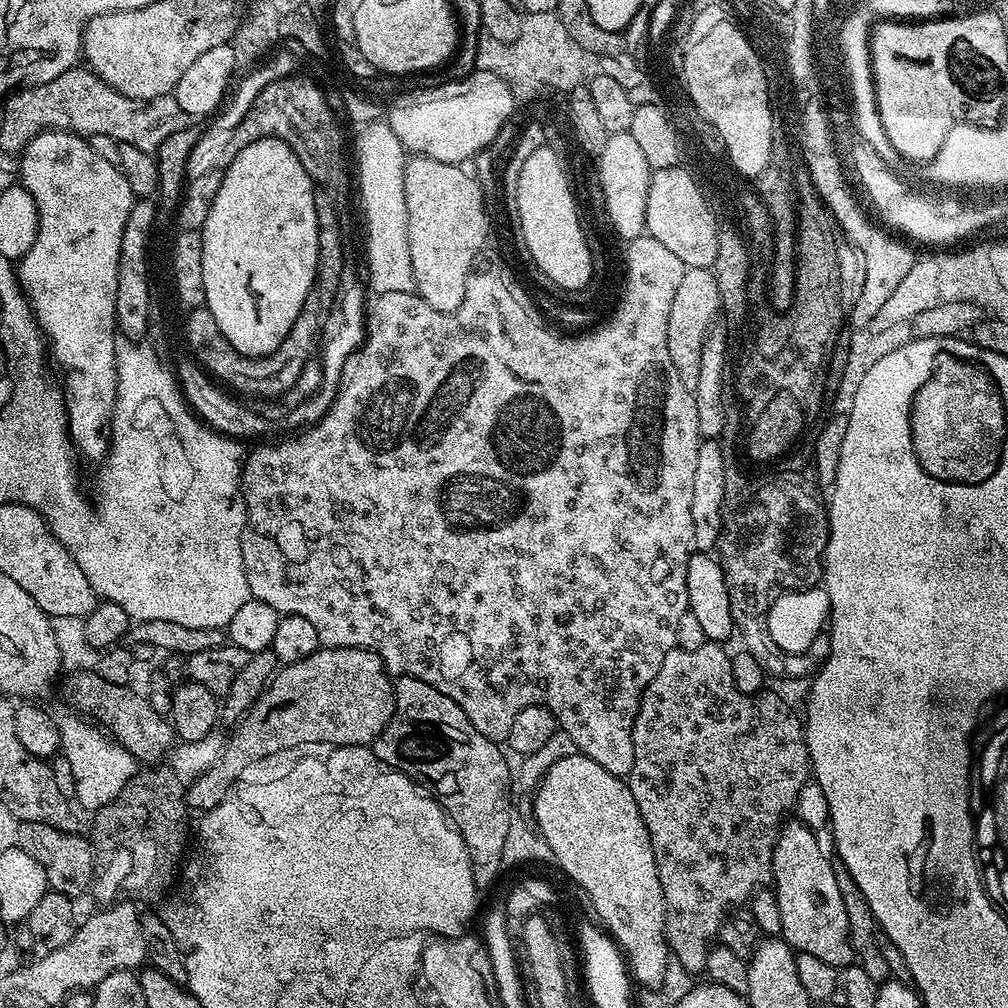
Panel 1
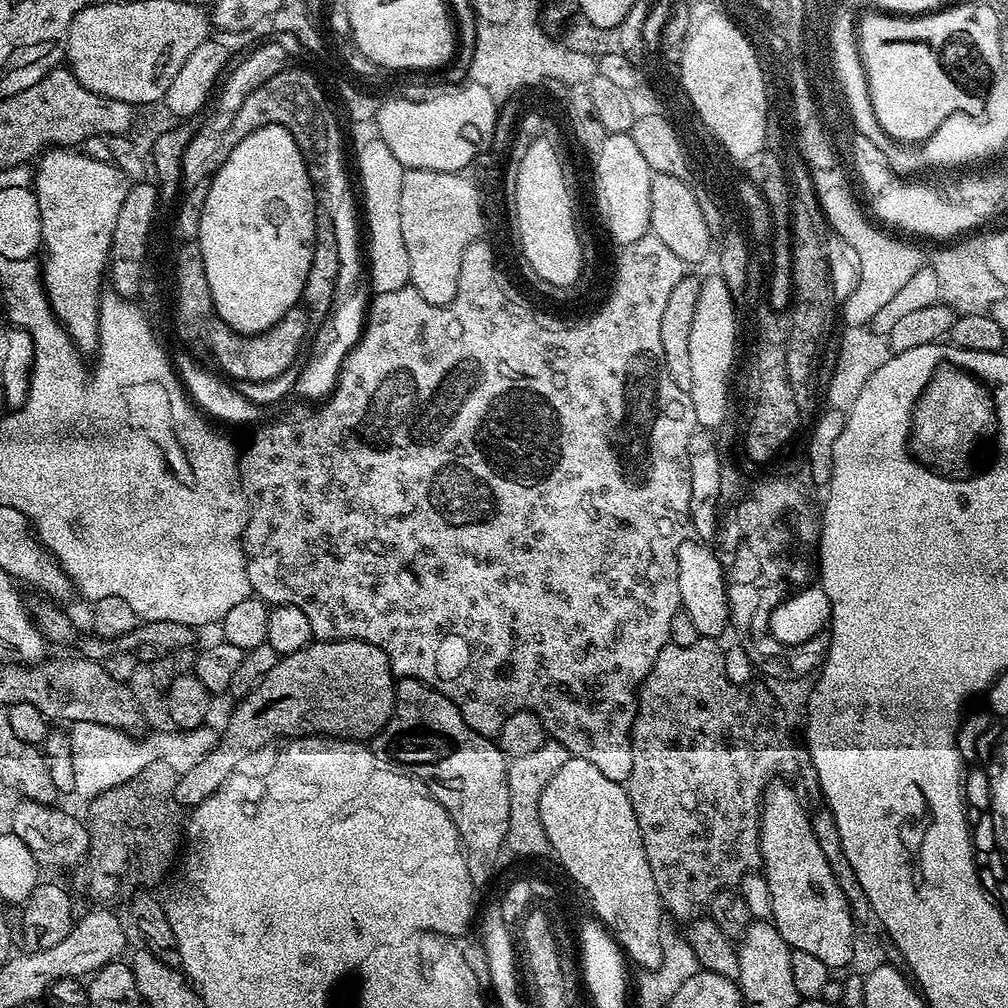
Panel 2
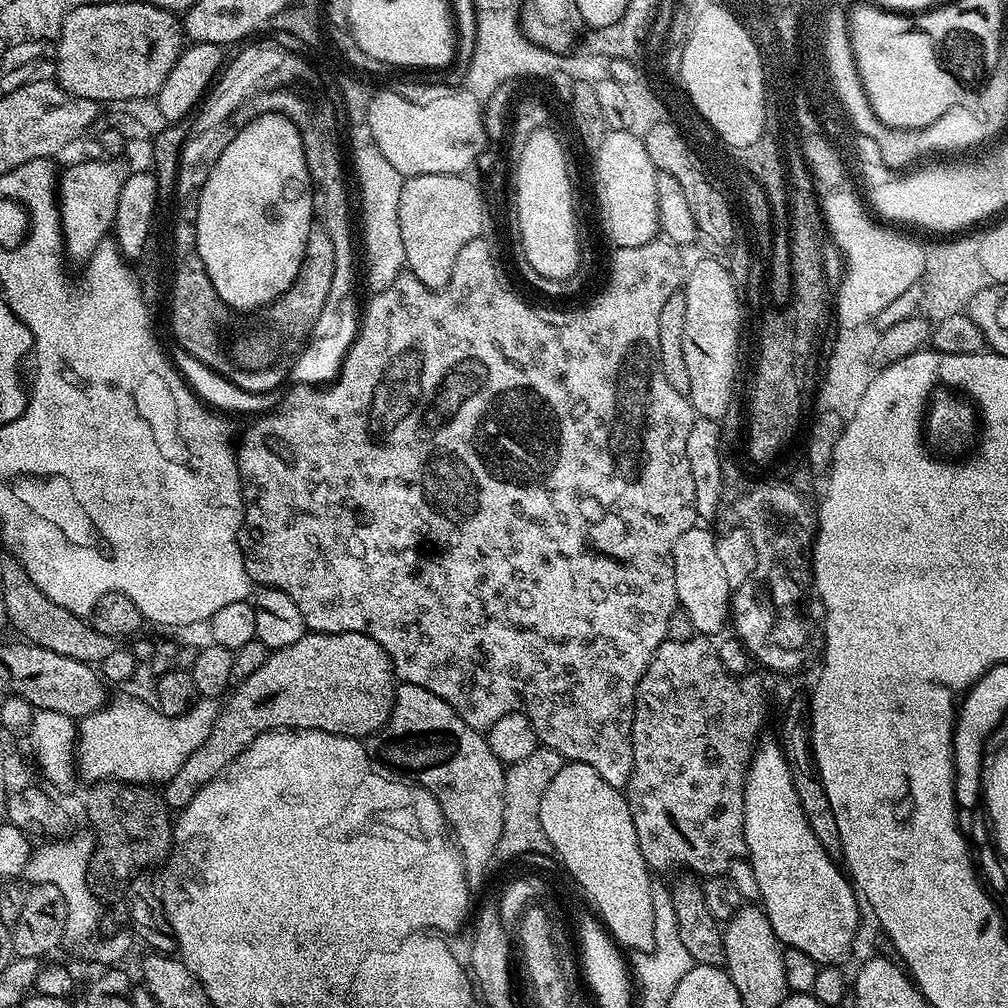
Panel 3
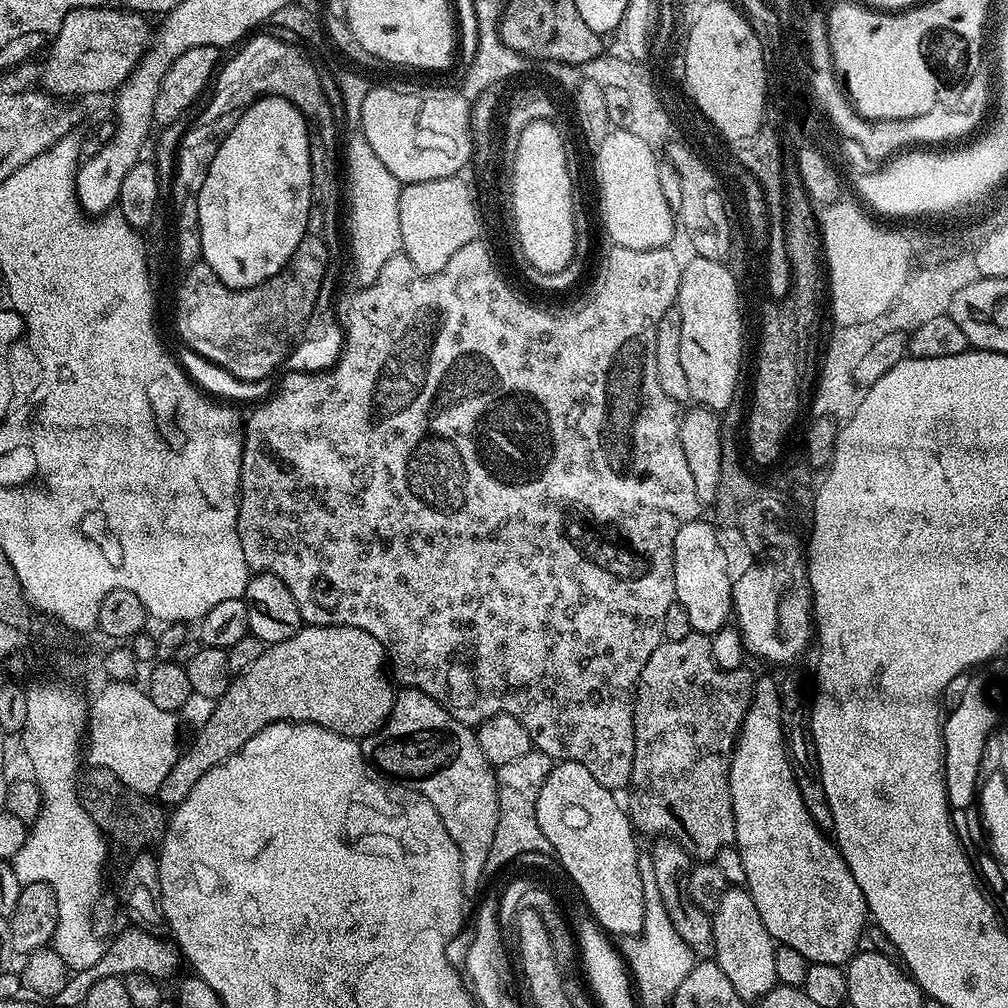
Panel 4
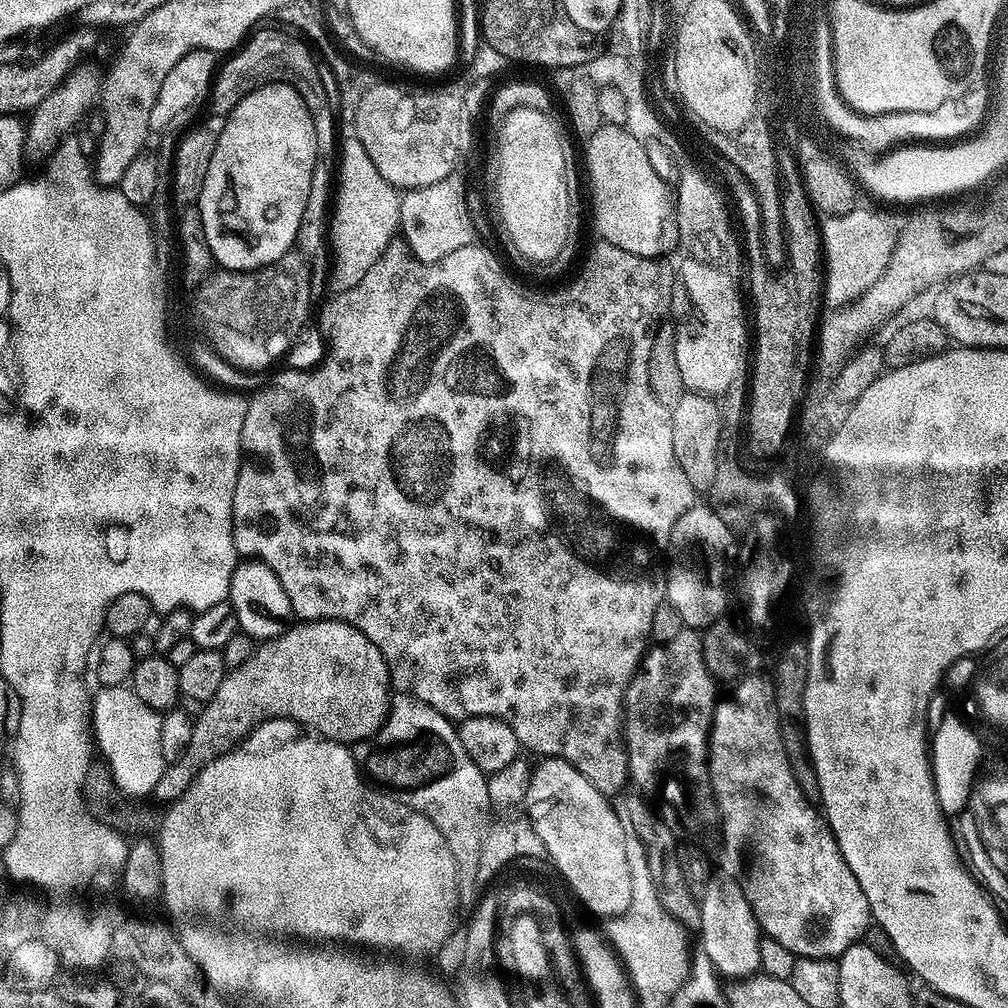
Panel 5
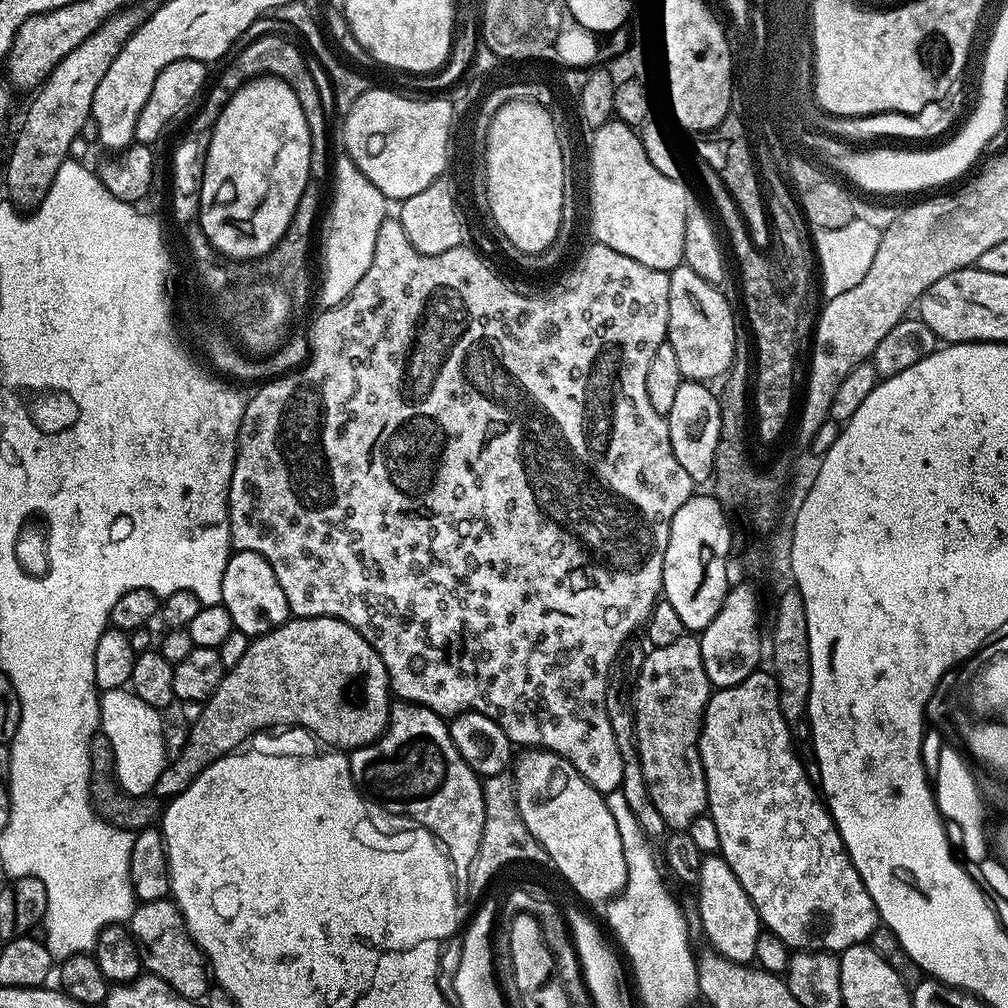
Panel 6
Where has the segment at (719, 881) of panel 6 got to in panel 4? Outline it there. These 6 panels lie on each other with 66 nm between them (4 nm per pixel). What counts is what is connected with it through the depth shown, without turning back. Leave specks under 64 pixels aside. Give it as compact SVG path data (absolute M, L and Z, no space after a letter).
M730 886L722 894L722 902L718 902L715 913L712 916L714 926L714 959L722 974L730 978L730 986L746 1002L759 1002L771 988L777 987L778 981L774 974L774 950L776 941L766 930L762 922L762 914L758 914L758 906L754 906L754 898L743 887Z

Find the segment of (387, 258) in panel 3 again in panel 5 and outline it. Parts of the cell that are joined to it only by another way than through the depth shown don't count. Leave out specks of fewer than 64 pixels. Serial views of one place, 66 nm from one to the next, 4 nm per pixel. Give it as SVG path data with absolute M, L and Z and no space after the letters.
M359 146L351 147L341 147L338 152L338 191L334 196L336 213L333 211L330 216L330 256L334 261L330 276L336 279L335 287L340 290L358 286L358 282L366 278L366 270L370 270L370 266L374 266L388 245L393 243L400 226L397 189L378 174Z

